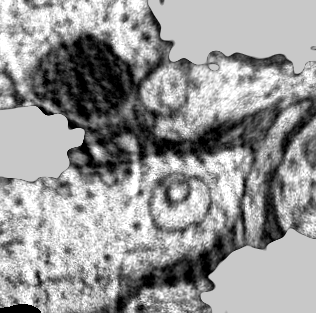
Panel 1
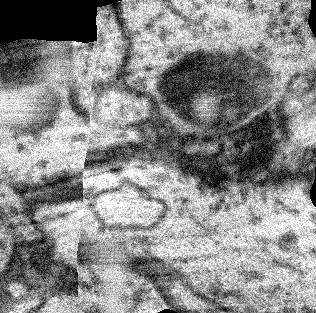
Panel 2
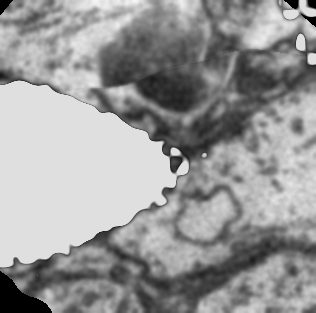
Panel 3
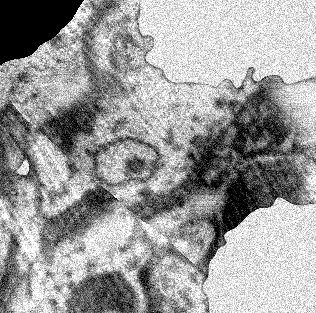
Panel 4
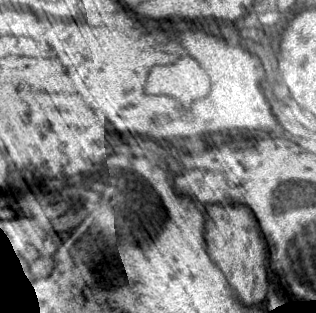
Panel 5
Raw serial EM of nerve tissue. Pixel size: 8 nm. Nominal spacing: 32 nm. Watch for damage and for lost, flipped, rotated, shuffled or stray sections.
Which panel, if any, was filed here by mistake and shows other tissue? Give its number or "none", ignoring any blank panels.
none

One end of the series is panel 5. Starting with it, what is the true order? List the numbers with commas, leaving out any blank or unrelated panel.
5, 3, 2, 4, 1

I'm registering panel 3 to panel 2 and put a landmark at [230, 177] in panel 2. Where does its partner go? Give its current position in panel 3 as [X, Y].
[247, 115]

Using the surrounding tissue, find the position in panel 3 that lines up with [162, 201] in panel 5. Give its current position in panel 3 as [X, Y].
[155, 99]

